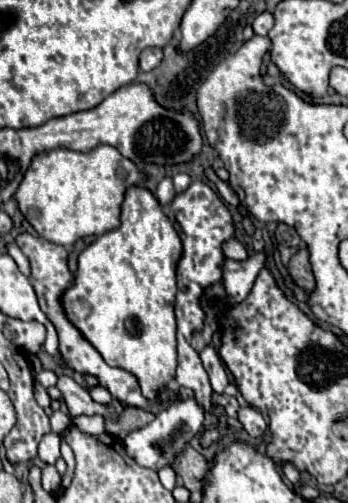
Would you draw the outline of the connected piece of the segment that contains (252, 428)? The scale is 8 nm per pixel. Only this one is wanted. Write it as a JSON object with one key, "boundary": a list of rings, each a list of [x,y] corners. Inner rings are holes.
{"boundary":[[[248,406],[248,408],[240,408],[240,410],[238,410],[238,420],[242,422],[244,430],[246,430],[250,436],[254,436],[254,438],[262,436],[262,434],[264,434],[264,430],[266,430],[266,422],[264,422],[262,414],[260,414],[258,410],[250,408],[250,406]]]}

